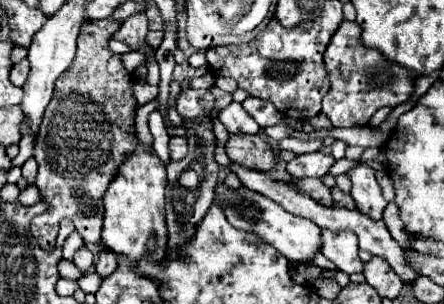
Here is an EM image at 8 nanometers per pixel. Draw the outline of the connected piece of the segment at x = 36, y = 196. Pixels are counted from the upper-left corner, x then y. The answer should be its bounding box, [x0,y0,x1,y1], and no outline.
[19,186,41,206]

